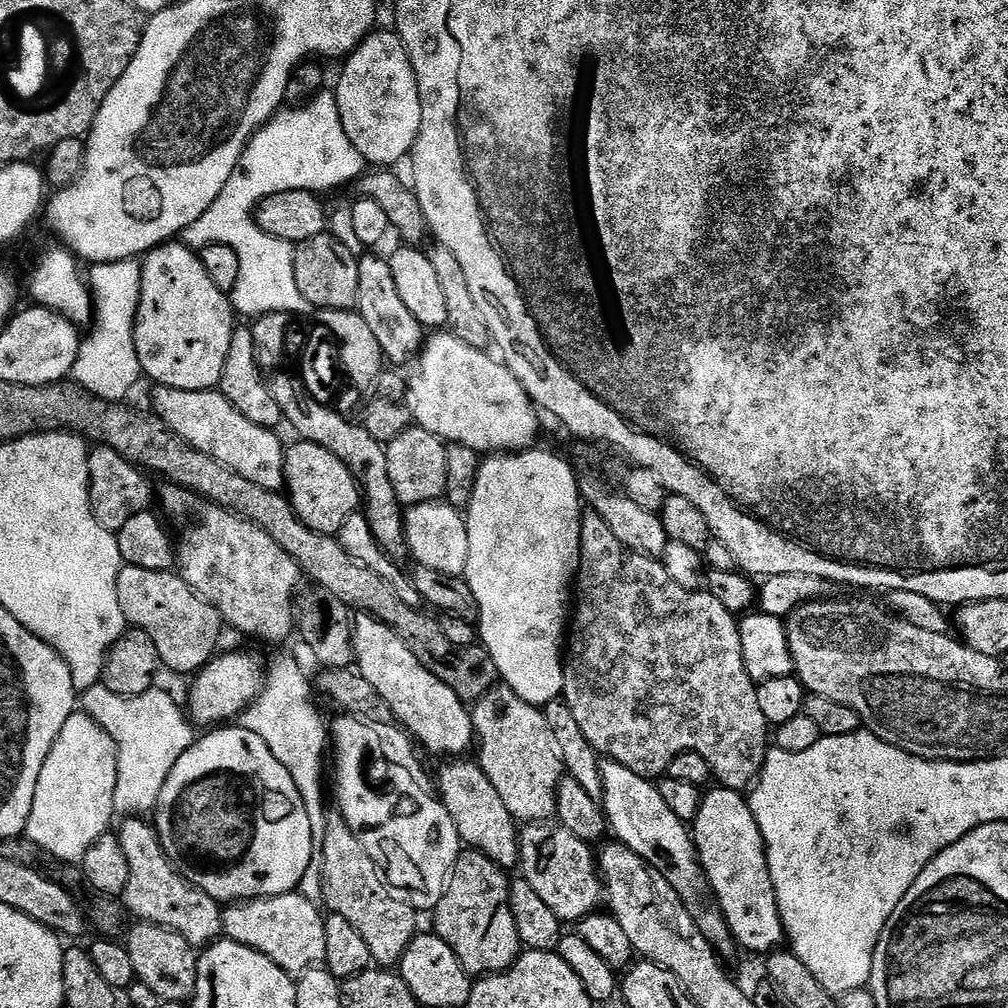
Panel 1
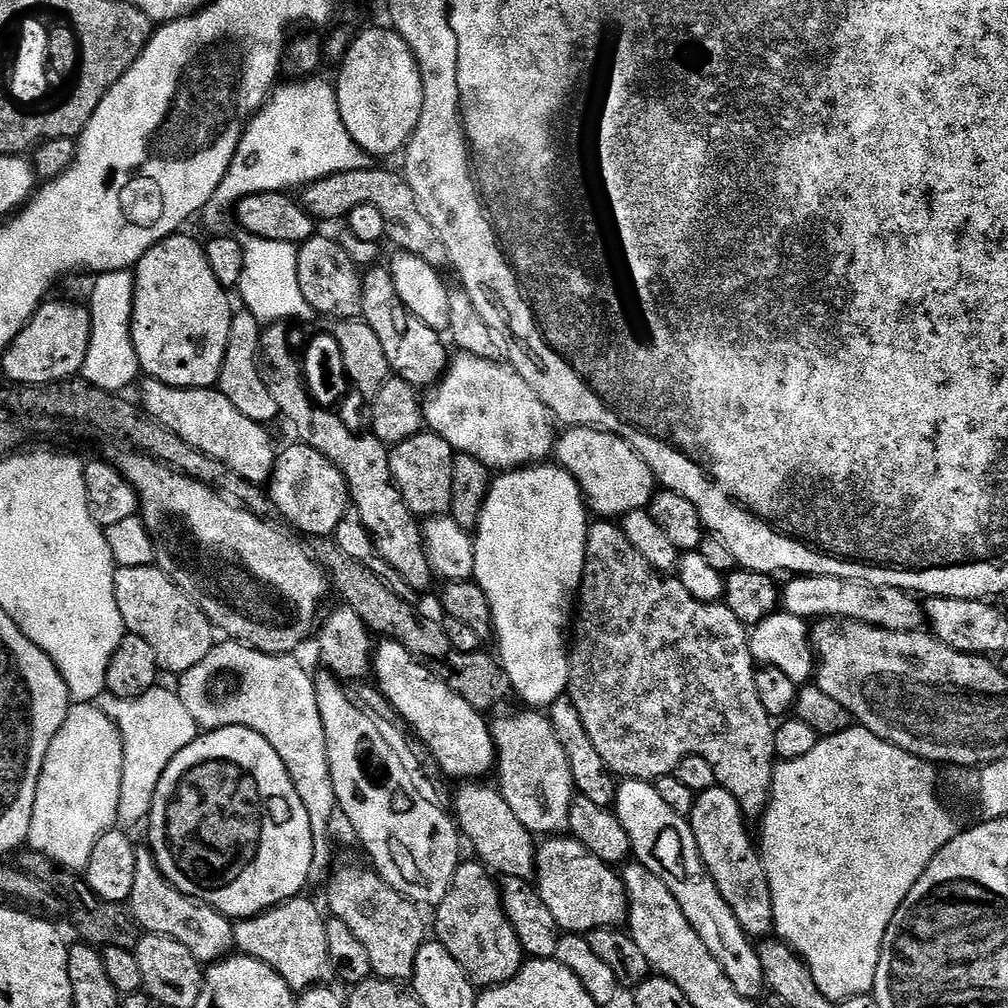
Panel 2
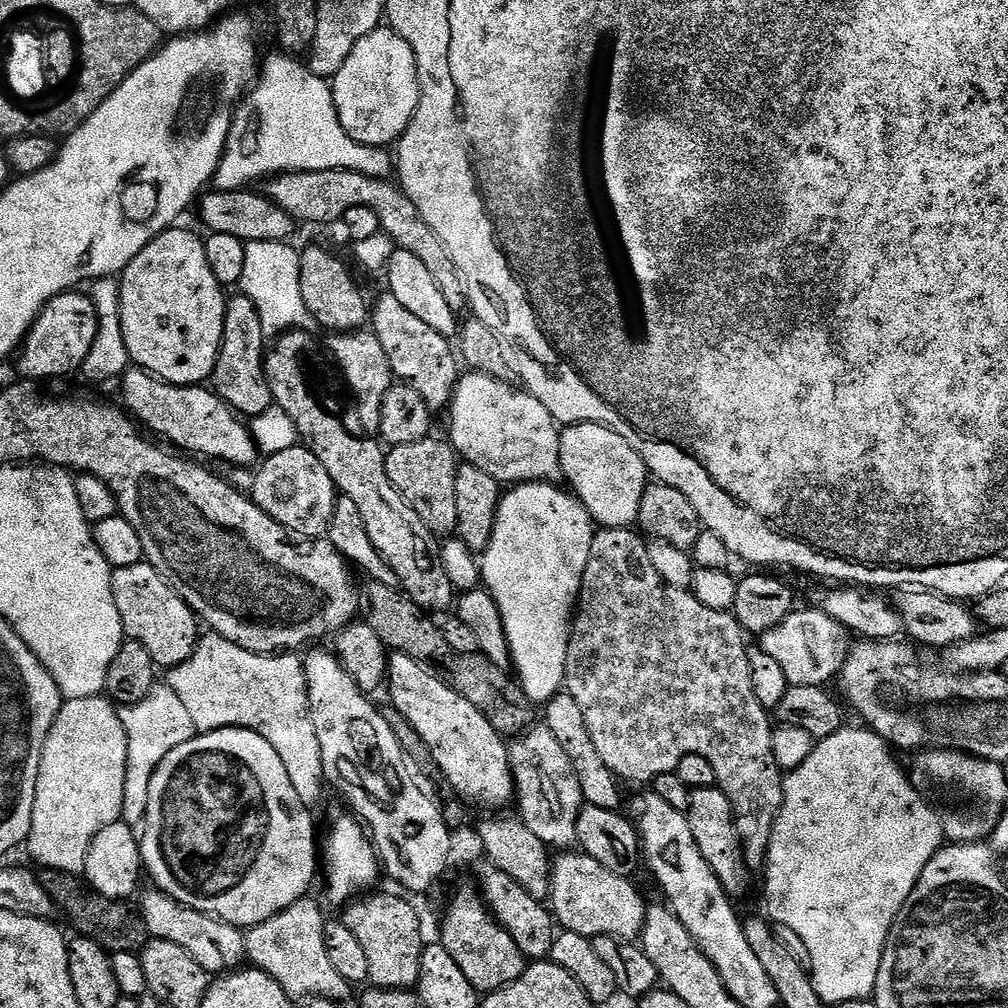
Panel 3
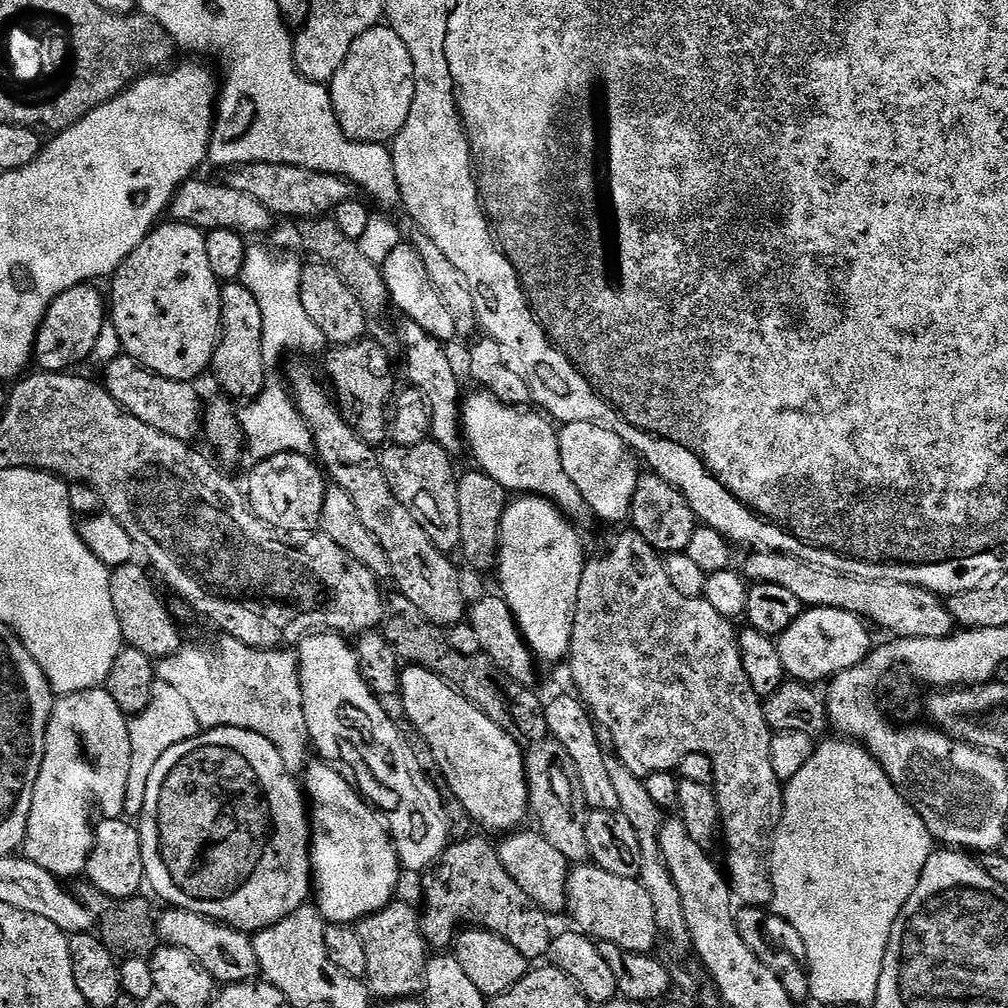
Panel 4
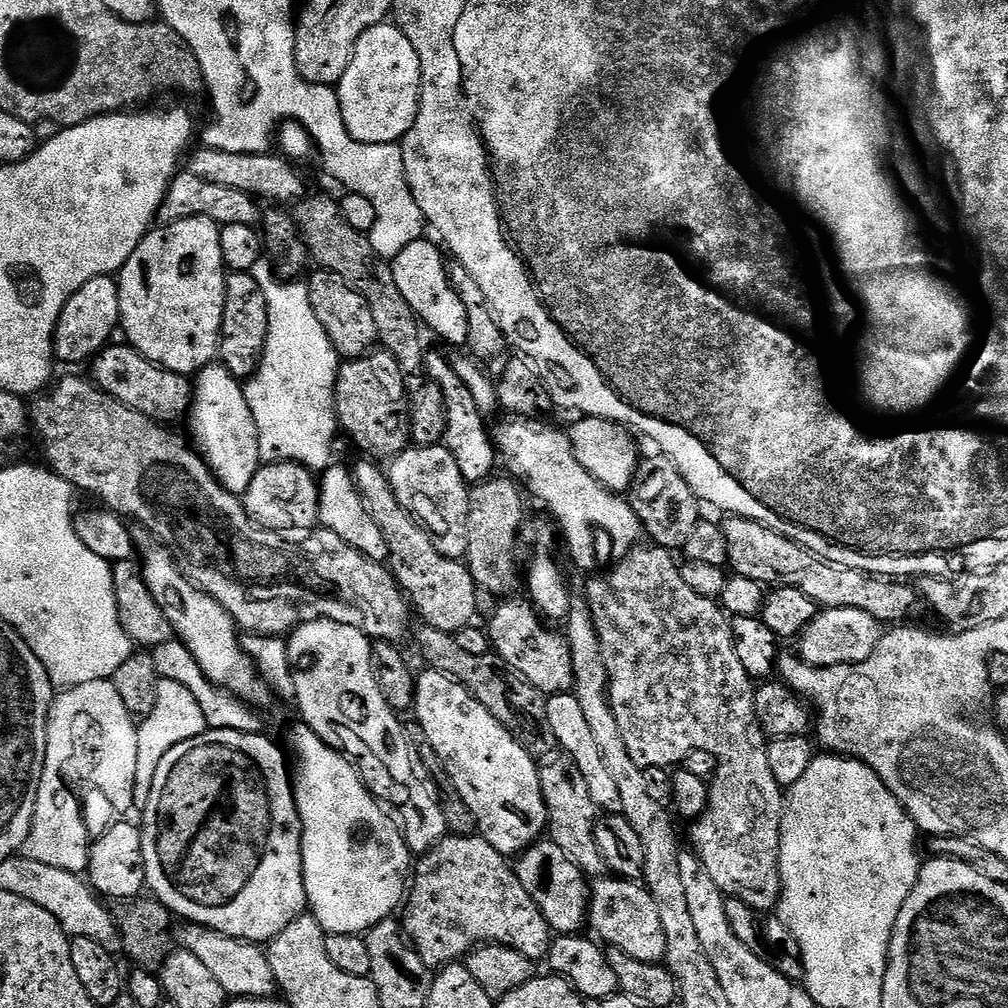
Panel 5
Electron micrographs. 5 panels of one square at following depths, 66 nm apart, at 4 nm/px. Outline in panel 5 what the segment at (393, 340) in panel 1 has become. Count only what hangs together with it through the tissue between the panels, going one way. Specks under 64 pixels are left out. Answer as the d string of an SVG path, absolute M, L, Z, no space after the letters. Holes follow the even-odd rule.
M429 351L425 355L423 371L428 372L427 379L434 386L438 386L444 399L445 426L442 443L450 450L450 454L454 454L454 462L458 462L462 478L472 486L489 479L493 475L492 467L498 464L498 460L489 441L488 444L484 441L485 417L478 410L478 406L474 406L474 398L471 397L470 390L466 390L466 382L458 378L452 360L449 357L439 356L436 352Z

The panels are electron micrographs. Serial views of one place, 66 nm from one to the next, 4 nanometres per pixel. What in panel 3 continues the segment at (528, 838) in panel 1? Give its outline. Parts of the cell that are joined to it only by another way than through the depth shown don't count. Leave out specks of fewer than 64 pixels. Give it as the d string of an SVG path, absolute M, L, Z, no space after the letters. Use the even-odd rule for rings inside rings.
M579 850L565 851L552 862L550 911L563 931L635 941L643 933L649 905L644 904L643 894L632 883L629 877L606 870L602 862L594 862L594 858L585 856Z

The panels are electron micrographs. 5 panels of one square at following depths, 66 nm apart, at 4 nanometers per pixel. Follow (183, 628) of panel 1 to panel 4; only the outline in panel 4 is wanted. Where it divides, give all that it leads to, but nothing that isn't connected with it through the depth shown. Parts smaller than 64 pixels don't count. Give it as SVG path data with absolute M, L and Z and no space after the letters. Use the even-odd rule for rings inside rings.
M133 562L111 569L110 602L114 602L114 614L118 614L118 626L122 630L125 645L134 650L142 650L142 654L155 662L177 652L182 646L182 639L179 626L172 621L172 612L167 602L156 589L157 581L147 567L139 568L138 565Z

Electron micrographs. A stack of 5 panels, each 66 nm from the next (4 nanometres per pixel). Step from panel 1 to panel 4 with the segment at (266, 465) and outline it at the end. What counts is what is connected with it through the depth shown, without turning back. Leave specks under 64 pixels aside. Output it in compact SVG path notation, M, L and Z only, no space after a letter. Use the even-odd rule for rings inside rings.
M123 354L110 361L103 372L104 389L111 394L114 402L134 414L134 418L146 422L146 426L154 426L154 430L162 430L162 434L170 434L170 438L189 442L195 441L196 435L201 435L202 403L195 383L162 378L157 372L151 372L134 358Z

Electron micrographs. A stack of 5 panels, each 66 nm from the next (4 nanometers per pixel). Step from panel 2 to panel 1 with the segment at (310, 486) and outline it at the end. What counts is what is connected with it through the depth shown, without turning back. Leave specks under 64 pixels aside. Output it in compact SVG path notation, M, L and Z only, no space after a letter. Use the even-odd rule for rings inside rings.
M305 440L288 444L284 454L284 488L286 497L297 518L307 528L321 532L323 536L336 536L342 530L342 522L350 518L362 504L359 483L348 467L330 450Z

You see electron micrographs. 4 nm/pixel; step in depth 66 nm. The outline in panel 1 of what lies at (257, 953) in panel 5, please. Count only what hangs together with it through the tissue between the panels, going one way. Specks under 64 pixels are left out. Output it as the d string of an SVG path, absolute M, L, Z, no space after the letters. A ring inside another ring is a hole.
M128 818L121 823L124 825L118 830L122 854L126 854L126 866L130 868L130 878L126 882L126 890L122 897L123 907L129 917L136 916L132 918L145 924L157 924L174 934L182 934L182 938L186 938L186 942L190 942L193 948L203 950L209 944L221 939L224 930L220 918L221 901L210 898L205 892L198 890L179 876L176 867L168 861L162 850L155 827L146 821L144 818Z

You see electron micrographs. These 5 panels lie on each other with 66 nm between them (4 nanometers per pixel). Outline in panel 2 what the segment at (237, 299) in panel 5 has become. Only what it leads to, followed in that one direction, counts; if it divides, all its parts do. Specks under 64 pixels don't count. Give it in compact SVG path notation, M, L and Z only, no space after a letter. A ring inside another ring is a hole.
M247 310L233 311L230 322L230 342L226 342L226 358L222 358L220 383L218 390L230 398L234 405L246 418L268 426L272 419L280 416L278 402L274 402L270 390L266 390L266 382L260 377L260 333L262 325L254 314Z

